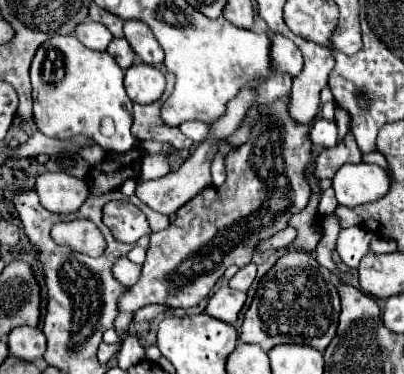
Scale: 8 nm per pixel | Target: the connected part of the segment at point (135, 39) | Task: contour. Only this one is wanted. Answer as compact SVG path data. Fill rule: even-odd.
M138 19L124 21L124 37L130 43L130 47L136 51L140 61L148 65L158 65L164 61L164 51L144 21Z

